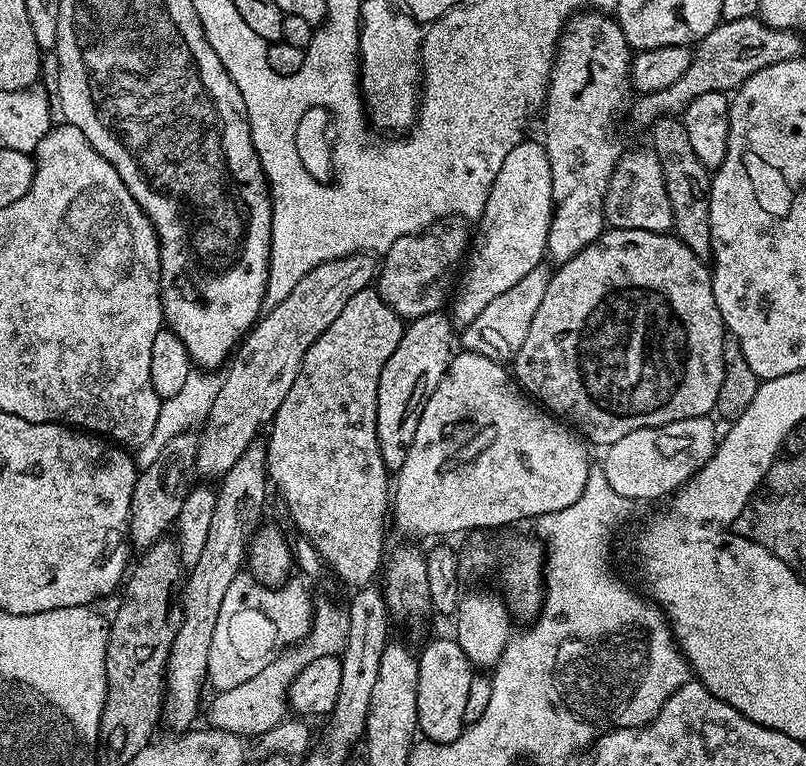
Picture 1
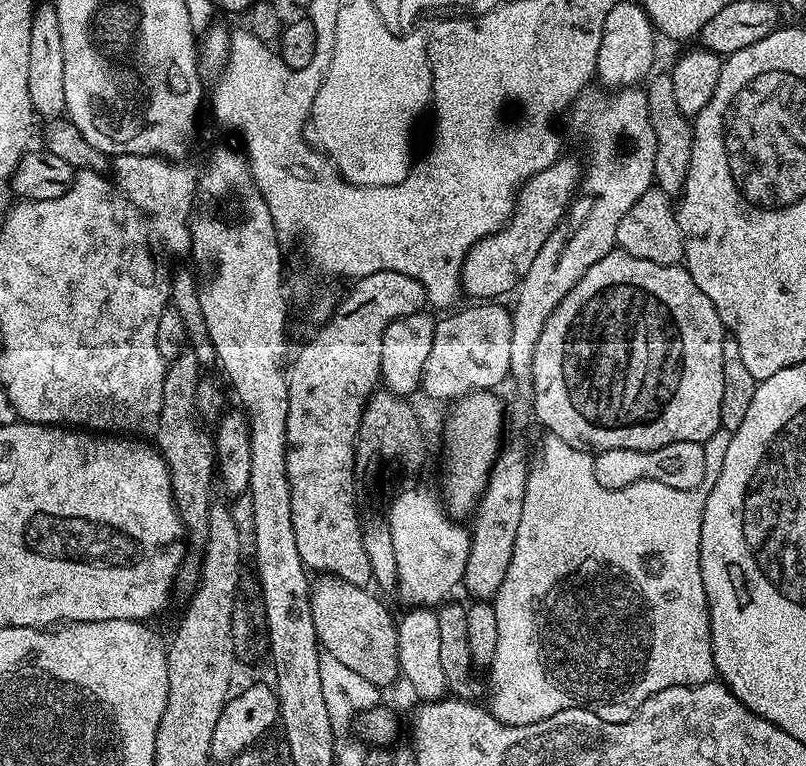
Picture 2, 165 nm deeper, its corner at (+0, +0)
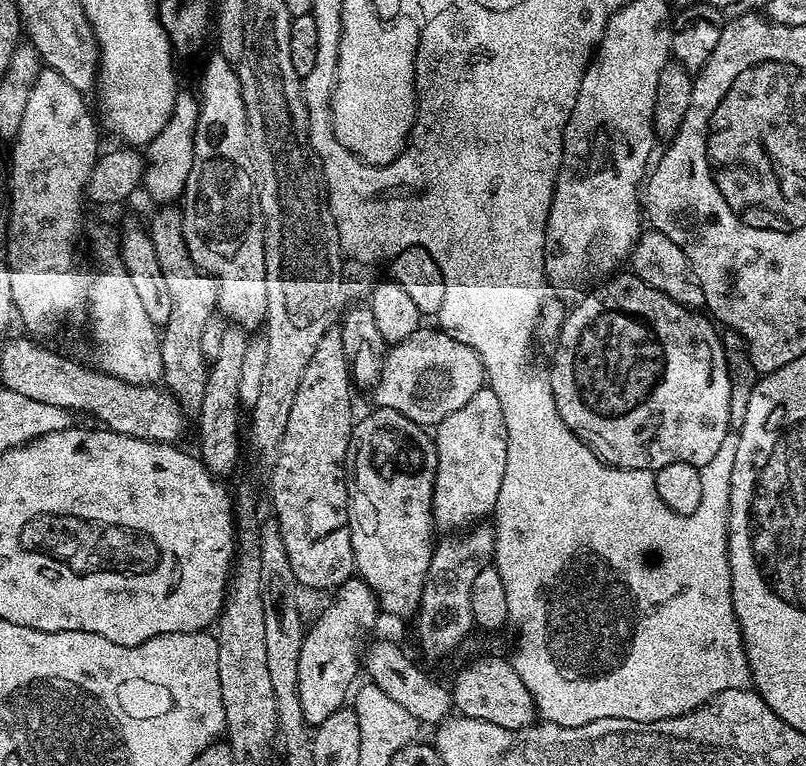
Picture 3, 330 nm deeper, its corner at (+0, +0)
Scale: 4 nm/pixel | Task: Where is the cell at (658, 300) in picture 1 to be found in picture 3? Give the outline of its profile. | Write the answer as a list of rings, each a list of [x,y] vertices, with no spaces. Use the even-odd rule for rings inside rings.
[[[627,274],[616,276],[605,282],[601,288],[596,288],[576,309],[569,311],[560,327],[560,334],[555,341],[556,353],[552,356],[552,368],[548,372],[548,381],[552,387],[552,397],[556,403],[562,422],[582,443],[588,445],[605,464],[613,468],[642,468],[659,470],[674,462],[686,462],[694,467],[703,469],[718,449],[722,446],[722,438],[729,432],[730,422],[730,374],[726,370],[724,347],[720,341],[721,333],[716,332],[717,325],[707,315],[672,301],[666,294],[647,285],[642,278]]]

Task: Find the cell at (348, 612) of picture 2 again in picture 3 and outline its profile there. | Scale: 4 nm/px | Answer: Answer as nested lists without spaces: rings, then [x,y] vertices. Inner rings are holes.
[[[374,641],[365,652],[362,652],[362,668],[365,673],[368,671],[367,679],[376,684],[378,690],[382,690],[382,694],[386,694],[386,698],[394,698],[394,702],[398,702],[398,706],[402,706],[402,710],[410,713],[421,725],[432,724],[431,726],[439,726],[453,715],[454,705],[451,691],[445,685],[443,688],[442,685],[435,684],[394,641]]]

